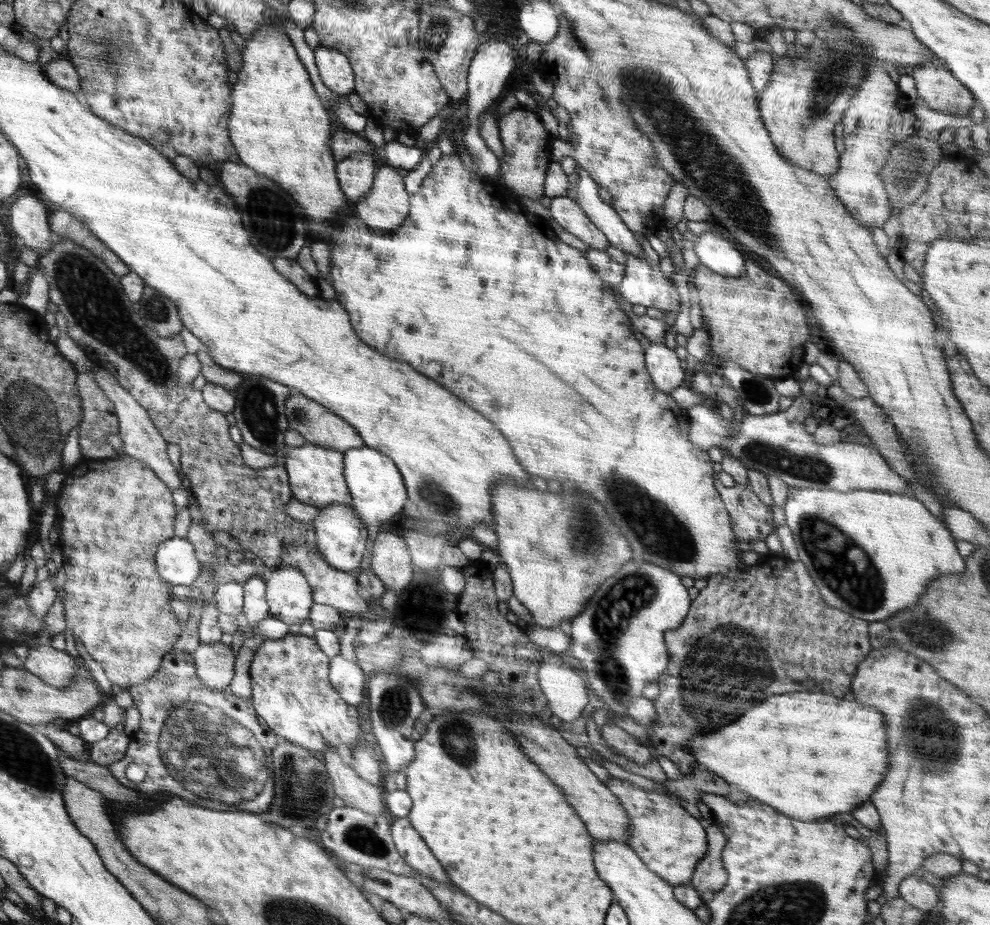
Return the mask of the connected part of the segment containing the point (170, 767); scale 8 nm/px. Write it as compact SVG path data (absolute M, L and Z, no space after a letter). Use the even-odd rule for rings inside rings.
M173 650L163 657L158 672L154 673L150 679L146 679L143 683L135 684L134 687L128 687L128 690L133 698L133 707L137 708L140 712L140 726L138 726L138 730L136 730L134 734L129 736L130 744L128 745L128 750L124 758L108 766L110 772L117 778L120 784L132 790L140 791L141 793L145 792L146 795L154 796L154 798L178 796L178 798L182 798L182 800L188 800L190 804L200 804L202 808L224 808L224 812L264 812L264 810L270 806L272 796L256 796L256 794L258 794L262 788L268 788L269 784L271 788L274 787L272 783L274 774L272 774L272 758L270 758L270 754L272 754L273 748L277 745L277 736L270 730L264 730L264 728L260 726L258 722L259 714L255 711L251 699L238 697L234 695L229 688L223 691L209 689L197 675L191 655L189 653ZM130 764L140 766L140 768L146 772L146 777L142 782L133 782L126 777L126 770L128 770Z

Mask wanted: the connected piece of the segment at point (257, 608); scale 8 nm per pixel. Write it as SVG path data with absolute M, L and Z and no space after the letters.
M252 576L243 582L243 614L247 618L248 634L256 632L258 622L272 617L268 602L264 598L266 581Z

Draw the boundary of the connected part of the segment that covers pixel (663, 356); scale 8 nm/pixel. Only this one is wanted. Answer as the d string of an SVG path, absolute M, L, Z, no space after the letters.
M652 342L645 350L646 368L656 389L670 394L682 385L686 370L682 369L683 356L679 349L670 349L664 342Z

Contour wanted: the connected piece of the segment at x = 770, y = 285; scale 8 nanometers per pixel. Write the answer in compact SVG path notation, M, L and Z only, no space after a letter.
M746 262L745 267L748 274L740 278L722 276L700 264L690 275L698 291L711 355L717 360L731 360L757 375L773 379L794 377L805 362L804 343L813 339L802 306L780 277L766 274L752 262Z

